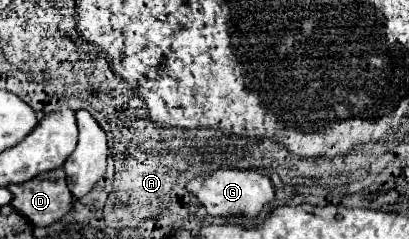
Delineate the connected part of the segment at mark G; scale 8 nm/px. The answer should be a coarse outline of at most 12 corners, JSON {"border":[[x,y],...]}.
{"border":[[216,169],[186,189],[208,215],[256,217],[274,199],[254,169]]}

